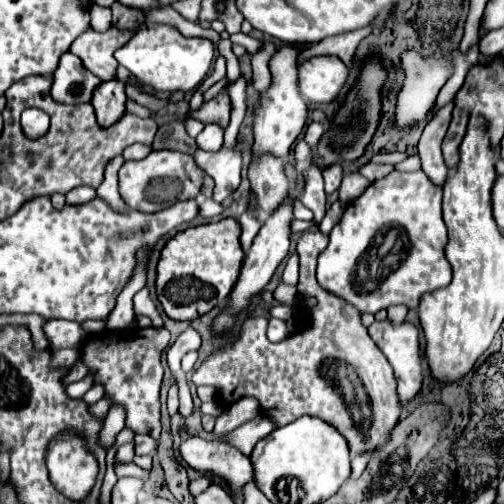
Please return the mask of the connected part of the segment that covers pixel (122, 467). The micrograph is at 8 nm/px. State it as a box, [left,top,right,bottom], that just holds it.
[114,462,144,478]

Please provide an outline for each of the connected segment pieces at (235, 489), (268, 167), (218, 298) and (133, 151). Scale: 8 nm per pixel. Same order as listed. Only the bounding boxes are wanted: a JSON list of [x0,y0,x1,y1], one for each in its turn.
[[179,438,253,494],[249,158,289,214],[155,218,243,322],[123,144,153,160]]

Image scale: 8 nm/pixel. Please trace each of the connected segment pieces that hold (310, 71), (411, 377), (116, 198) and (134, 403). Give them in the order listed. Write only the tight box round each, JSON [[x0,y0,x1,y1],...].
[[299,56,347,104],[369,320,423,400],[97,156,127,212],[81,328,169,440]]

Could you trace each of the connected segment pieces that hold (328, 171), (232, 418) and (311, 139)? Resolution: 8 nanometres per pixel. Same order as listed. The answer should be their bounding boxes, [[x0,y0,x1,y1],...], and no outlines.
[[323,164,343,194],[215,397,259,438],[304,122,325,149]]

